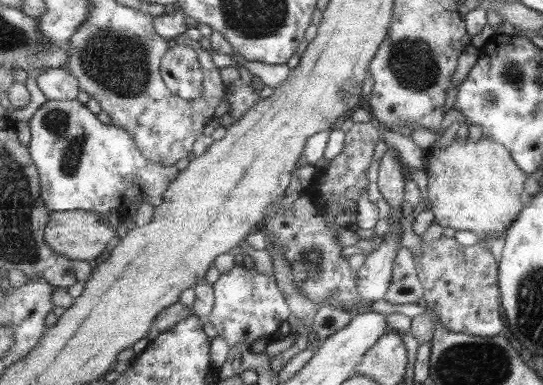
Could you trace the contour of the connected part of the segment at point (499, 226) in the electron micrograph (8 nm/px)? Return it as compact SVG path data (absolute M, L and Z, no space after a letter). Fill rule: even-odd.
M482 135L476 142L467 137L463 141L451 140L446 148L431 147L426 151L427 199L432 211L433 222L454 230L470 230L479 239L492 237L493 240L504 236L504 230L512 224L520 209L526 207L524 182L527 177L509 156L505 145Z

